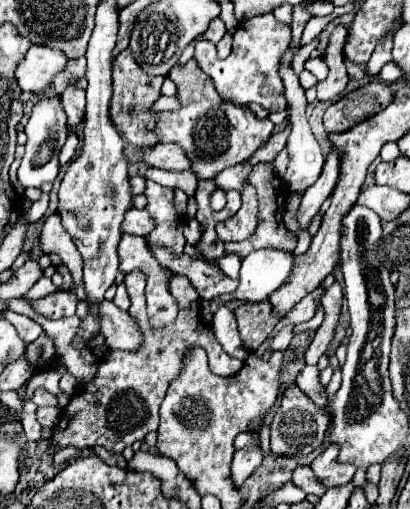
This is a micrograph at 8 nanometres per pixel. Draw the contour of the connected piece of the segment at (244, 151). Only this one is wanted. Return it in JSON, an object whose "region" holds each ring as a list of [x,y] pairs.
{"region":[[[189,59],[183,67],[175,65],[169,71],[169,79],[177,85],[177,99],[181,101],[181,109],[177,111],[161,111],[157,113],[157,123],[155,123],[155,135],[163,143],[179,143],[179,147],[185,151],[185,155],[191,161],[191,171],[197,175],[197,179],[213,179],[219,171],[225,167],[233,167],[239,163],[245,163],[253,157],[253,153],[265,145],[275,129],[275,125],[269,119],[257,119],[251,109],[243,109],[237,105],[227,105],[215,91],[213,81],[201,71],[195,59]]]}

